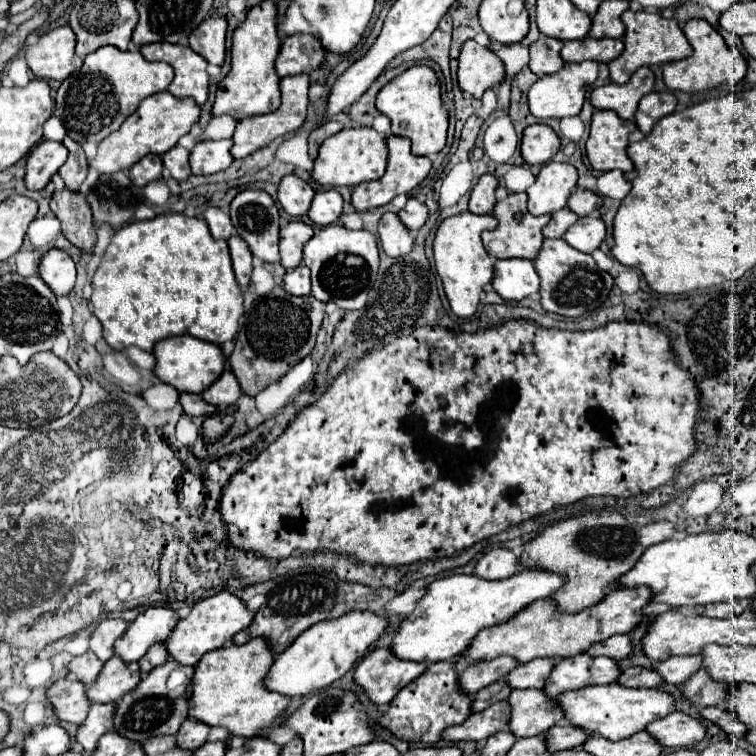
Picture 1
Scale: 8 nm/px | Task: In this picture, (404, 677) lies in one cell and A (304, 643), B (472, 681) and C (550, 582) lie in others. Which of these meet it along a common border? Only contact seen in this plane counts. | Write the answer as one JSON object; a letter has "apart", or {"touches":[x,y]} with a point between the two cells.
{"A":{"touches":[361,658]},"B":"apart","C":{"touches":[404,659]}}

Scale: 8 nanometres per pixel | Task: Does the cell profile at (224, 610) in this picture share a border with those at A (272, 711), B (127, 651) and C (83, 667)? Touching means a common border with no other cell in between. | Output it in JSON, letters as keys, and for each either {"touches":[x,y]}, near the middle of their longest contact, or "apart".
{"A":{"touches":[211,651]},"B":{"touches":[171,631]},"C":"apart"}

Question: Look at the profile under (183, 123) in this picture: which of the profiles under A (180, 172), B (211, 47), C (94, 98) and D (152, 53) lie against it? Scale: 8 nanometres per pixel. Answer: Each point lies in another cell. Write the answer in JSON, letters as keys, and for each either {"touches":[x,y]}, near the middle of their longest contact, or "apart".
{"A":{"touches":[169,149]},"B":"apart","C":{"touches":[132,113]},"D":{"touches":[183,98]}}

